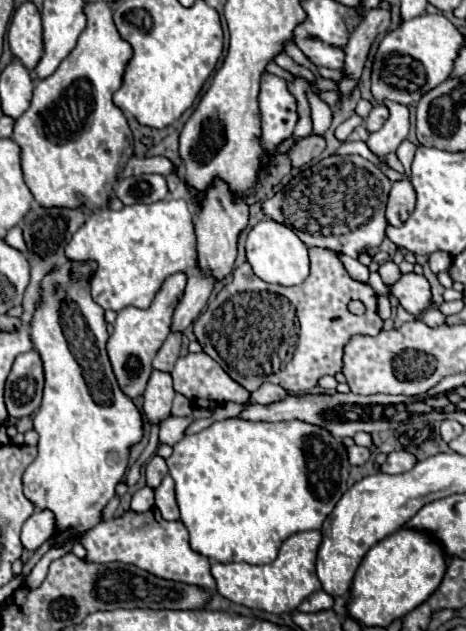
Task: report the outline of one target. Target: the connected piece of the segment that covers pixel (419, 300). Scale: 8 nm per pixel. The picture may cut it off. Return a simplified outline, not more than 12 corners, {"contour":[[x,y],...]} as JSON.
{"contour":[[374,272],[368,284],[376,294],[392,294],[412,316],[432,304],[430,284],[420,274],[404,274],[386,286]]}

